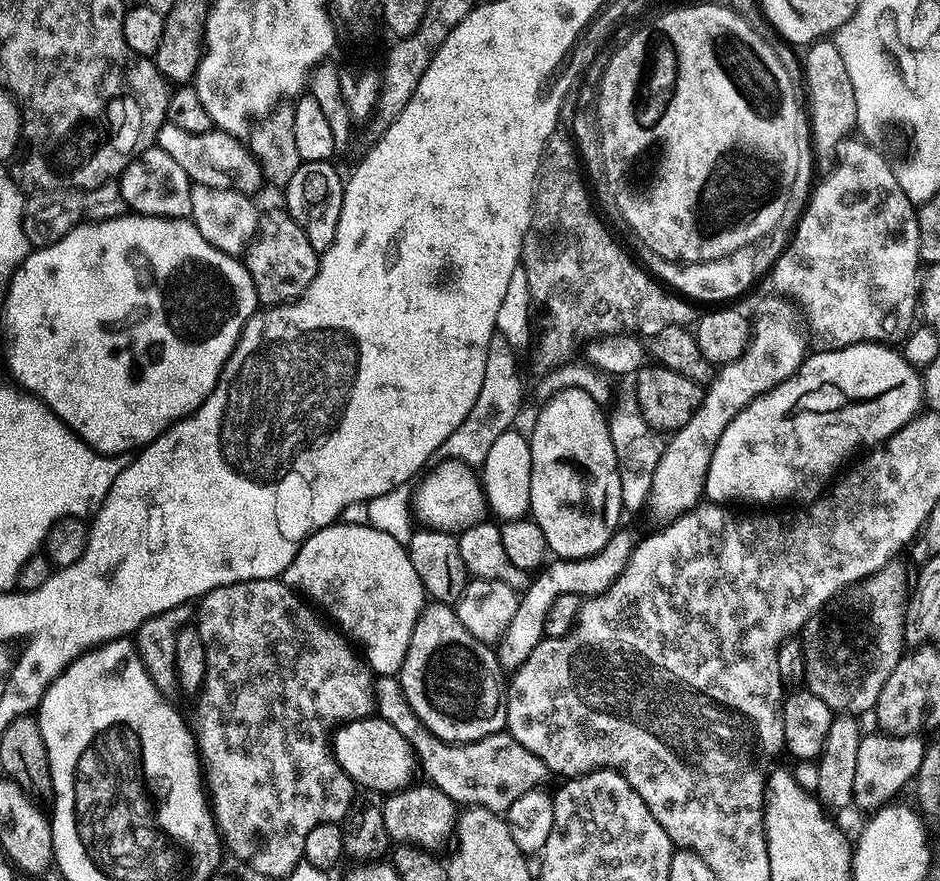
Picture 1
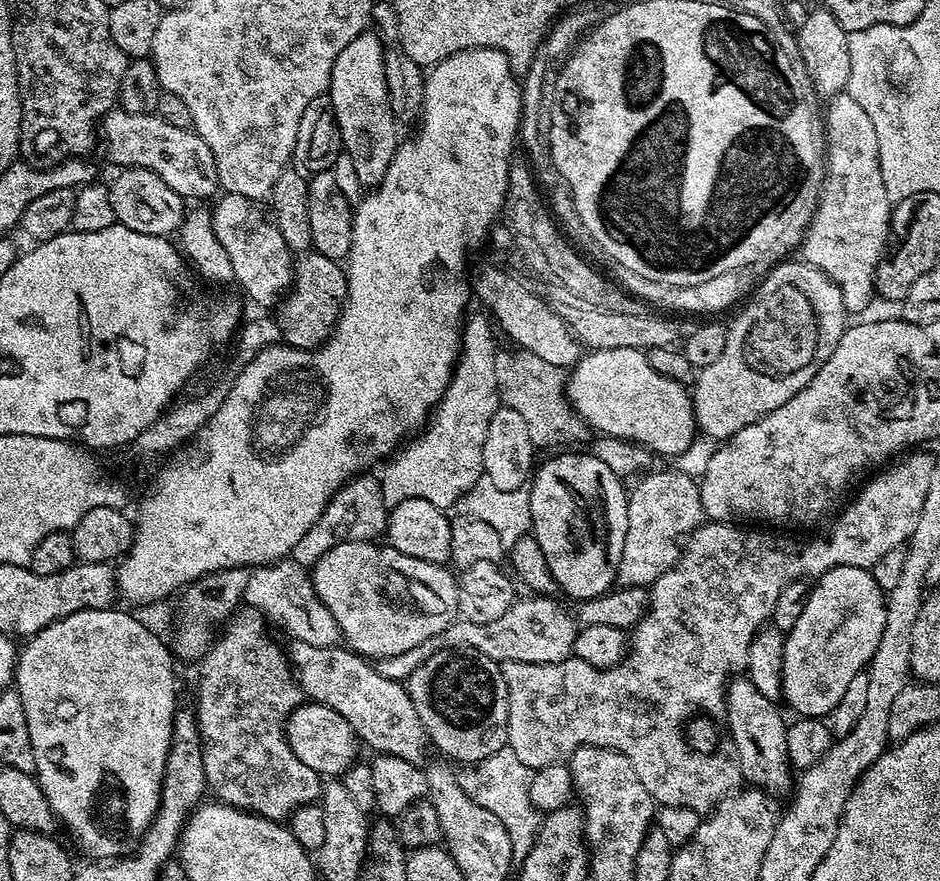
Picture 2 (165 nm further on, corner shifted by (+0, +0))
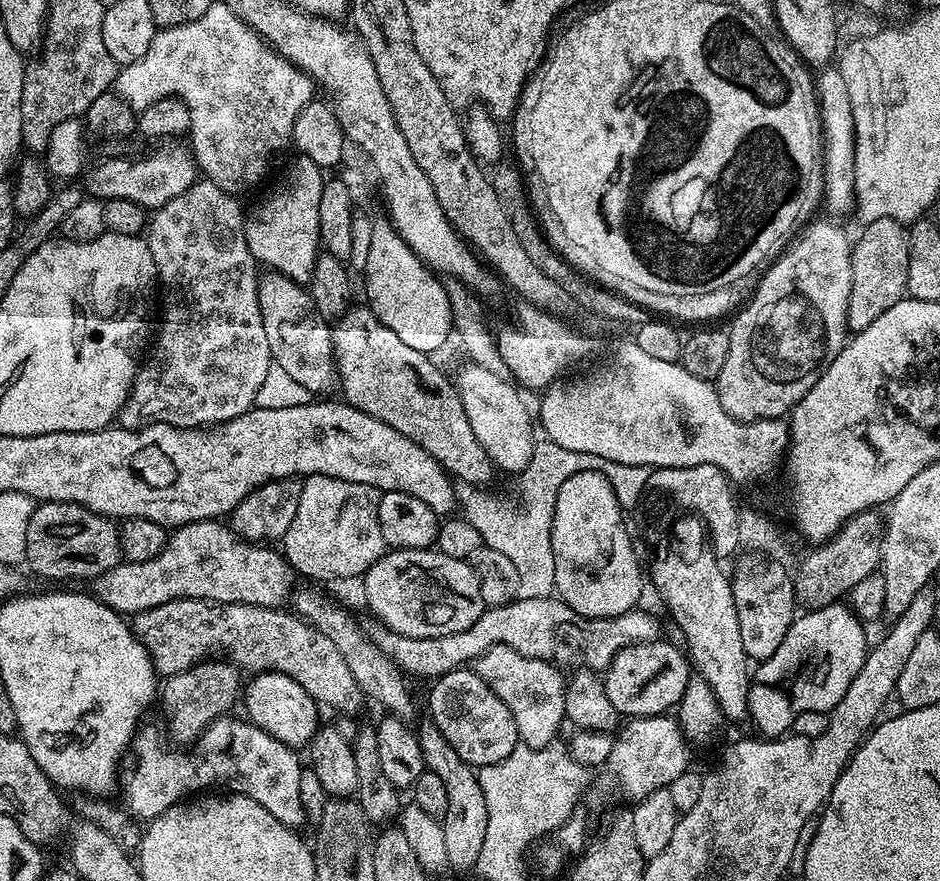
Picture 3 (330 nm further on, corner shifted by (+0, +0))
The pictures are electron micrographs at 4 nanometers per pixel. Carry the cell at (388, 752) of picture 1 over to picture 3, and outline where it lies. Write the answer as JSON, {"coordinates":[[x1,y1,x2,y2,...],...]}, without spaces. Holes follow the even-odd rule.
{"coordinates":[[257,672,247,681,242,692,242,704,248,711,247,719,261,728,270,738,278,738,293,750,300,750,300,747,311,745,312,739,316,736,318,721,316,721,316,711,318,705,294,678,286,678,286,674,277,672],[248,688,248,689,247,689]]}

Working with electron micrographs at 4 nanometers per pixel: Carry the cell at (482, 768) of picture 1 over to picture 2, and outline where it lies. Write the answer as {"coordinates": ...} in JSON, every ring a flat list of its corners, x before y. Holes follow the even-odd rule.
{"coordinates":[[292,640,289,645,286,648,287,657,291,661,291,668,295,672,295,678,300,684,303,695,309,701,324,704,330,710,342,714,342,718,350,722,357,741,363,747,365,744,366,747,373,748,371,750,373,753,402,758,411,764,420,764,423,761,423,756,430,752,430,741,414,710,407,687,401,681,382,678,375,663,369,662,365,657,357,656,344,646,315,648,310,646,310,642,301,640]]}

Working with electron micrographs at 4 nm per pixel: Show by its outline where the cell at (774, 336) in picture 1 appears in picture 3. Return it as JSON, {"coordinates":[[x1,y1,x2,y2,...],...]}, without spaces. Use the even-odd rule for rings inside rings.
{"coordinates":[[813,219,799,233,795,243,759,278,750,299,735,313,732,328,727,329,730,351,722,365,722,374,716,376,714,383,722,410,726,410,730,418,747,422,787,417,844,349,850,332,848,303,852,293,852,244,850,236,848,240,838,225,818,219]]}

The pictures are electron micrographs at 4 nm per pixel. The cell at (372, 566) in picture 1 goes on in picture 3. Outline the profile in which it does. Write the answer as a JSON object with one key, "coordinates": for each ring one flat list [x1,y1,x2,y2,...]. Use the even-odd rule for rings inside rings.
{"coordinates":[[401,548,388,550,379,560,372,562,362,576,364,600,368,608,384,623,389,632,397,632,410,638,438,638,446,634,458,634,478,622,486,605,482,602,480,580,476,569,468,560,450,558,444,552,432,548]]}

